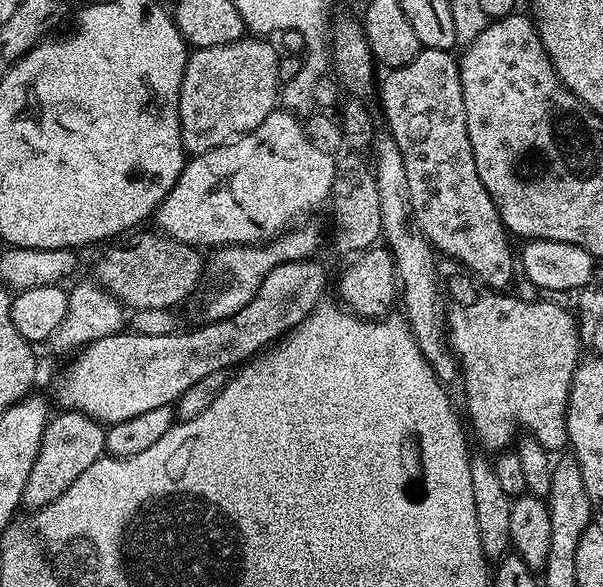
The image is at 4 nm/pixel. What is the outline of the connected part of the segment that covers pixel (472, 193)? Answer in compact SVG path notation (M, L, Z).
M422 48L421 53L419 55L415 55L415 59L411 59L411 63L407 63L407 67L399 67L398 69L388 70L384 75L385 78L380 78L379 81L379 93L381 89L381 109L385 112L385 121L389 124L389 129L387 129L388 136L393 137L395 139L395 143L399 147L399 151L403 155L403 167L407 167L407 188L411 191L411 207L413 208L413 219L416 221L417 225L423 231L423 235L428 239L430 245L433 246L434 250L438 254L441 253L445 257L450 257L453 261L458 261L458 266L464 267L472 276L476 277L477 280L483 282L484 285L489 286L490 289L496 289L498 291L508 290L510 287L509 284L513 281L513 269L515 273L515 249L512 249L509 246L509 241L511 242L510 234L507 232L505 228L505 224L501 222L501 216L499 215L499 211L495 207L495 203L491 199L491 195L487 195L487 187L483 187L483 179L479 179L479 171L475 171L475 155L471 151L471 139L467 135L467 115L465 114L465 108L463 107L463 87L461 86L461 67L456 56L452 57L454 54L447 49L427 49Z

